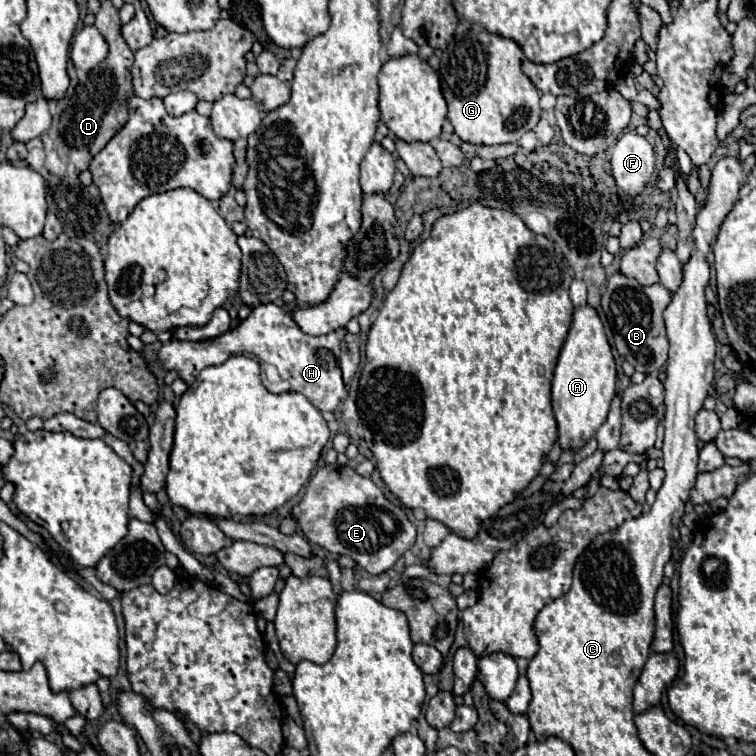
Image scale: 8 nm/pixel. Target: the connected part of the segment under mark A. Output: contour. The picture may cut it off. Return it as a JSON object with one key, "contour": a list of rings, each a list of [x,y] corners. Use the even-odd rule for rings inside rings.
{"contour":[[[584,306],[574,310],[574,320],[568,332],[568,338],[560,350],[558,364],[554,368],[554,378],[552,378],[552,406],[558,422],[558,444],[562,450],[580,450],[598,430],[598,426],[606,420],[608,408],[612,398],[616,396],[616,364],[614,356],[608,344],[608,338],[604,334],[604,326],[596,314],[594,308]]]}

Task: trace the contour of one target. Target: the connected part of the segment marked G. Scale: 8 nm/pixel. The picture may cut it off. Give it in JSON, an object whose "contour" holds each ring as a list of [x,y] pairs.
{"contour":[[[486,30],[474,34],[468,32],[464,38],[456,40],[448,50],[442,52],[440,58],[440,88],[448,104],[448,120],[454,126],[454,132],[460,136],[462,142],[470,144],[516,144],[520,136],[528,130],[534,130],[534,126],[540,120],[540,94],[534,88],[534,84],[528,80],[528,76],[522,72],[522,50],[514,40],[490,34]]]}

